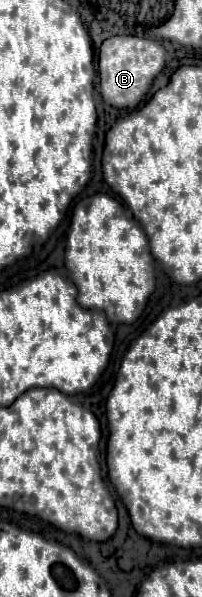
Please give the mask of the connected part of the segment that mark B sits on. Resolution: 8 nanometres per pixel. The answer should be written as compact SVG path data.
M114 35L104 39L98 51L98 75L100 75L100 95L112 107L136 107L146 95L154 77L164 67L164 47L158 41L134 37L134 35Z

